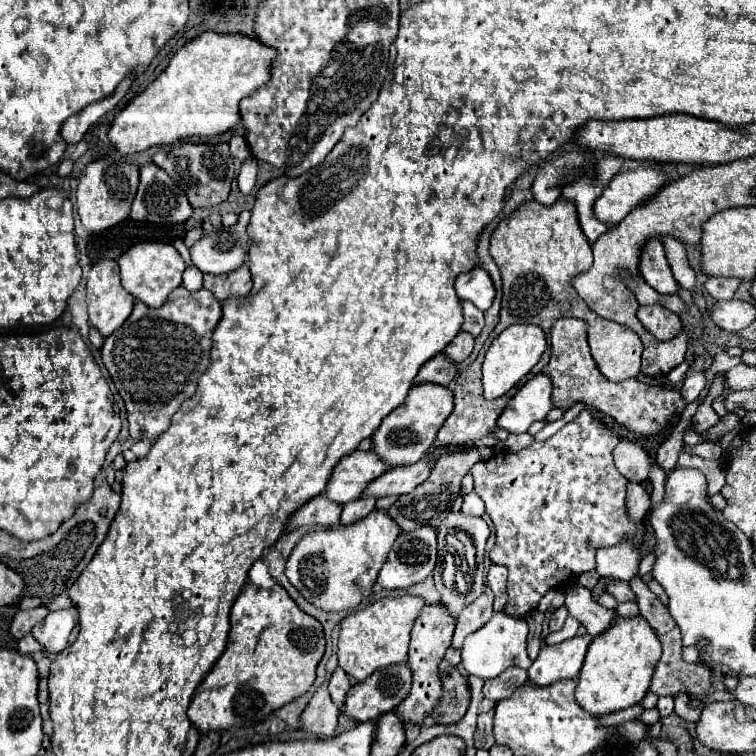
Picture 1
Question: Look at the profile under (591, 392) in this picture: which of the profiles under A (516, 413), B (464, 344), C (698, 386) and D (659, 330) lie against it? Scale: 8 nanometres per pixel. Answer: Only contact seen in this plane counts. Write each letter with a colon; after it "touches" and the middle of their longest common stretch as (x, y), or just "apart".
A: touches (551, 387)
B: apart
C: touches (681, 395)
D: apart

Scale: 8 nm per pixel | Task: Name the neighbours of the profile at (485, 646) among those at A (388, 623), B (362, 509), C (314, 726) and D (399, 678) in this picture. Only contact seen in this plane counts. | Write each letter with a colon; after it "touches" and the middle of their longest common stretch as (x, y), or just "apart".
A: apart
B: apart
C: apart
D: apart

